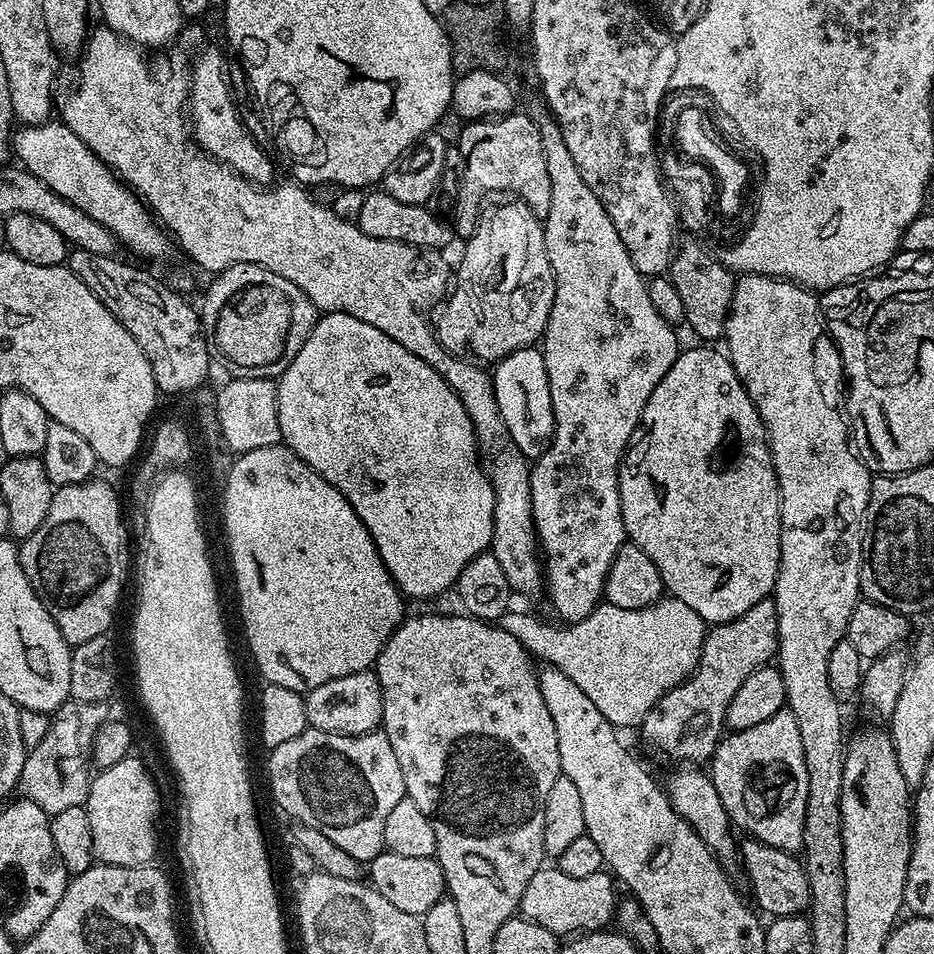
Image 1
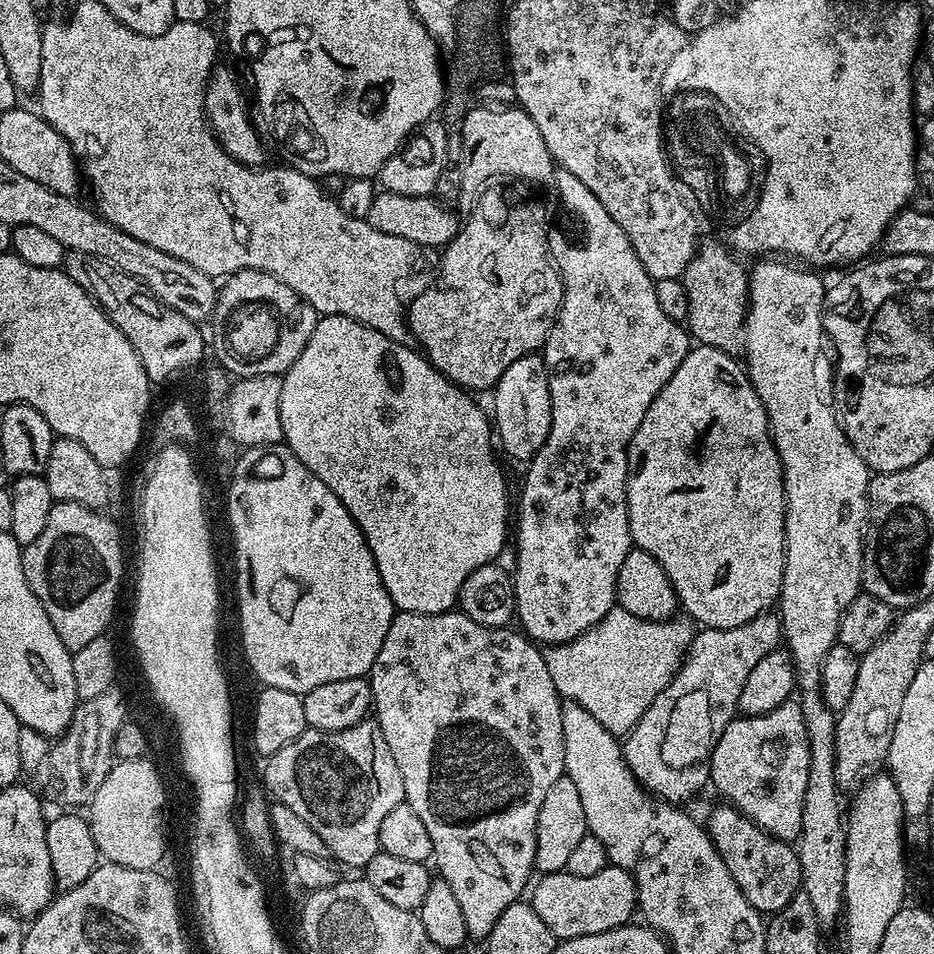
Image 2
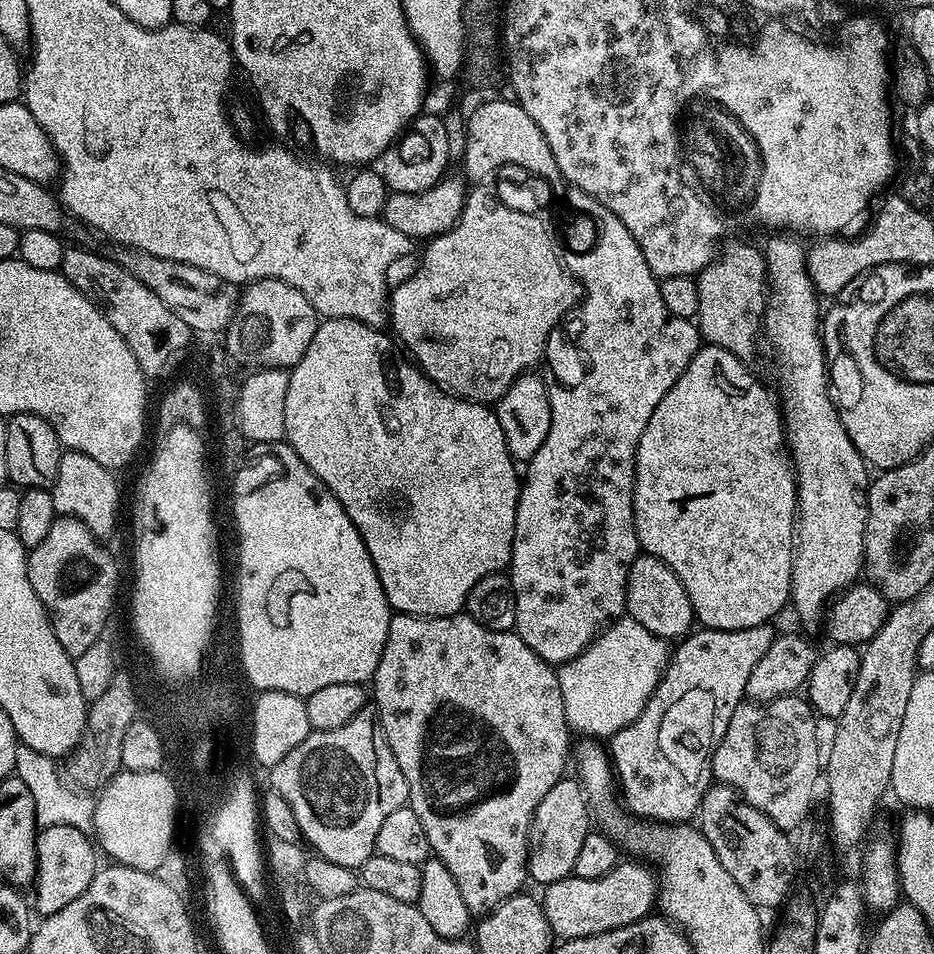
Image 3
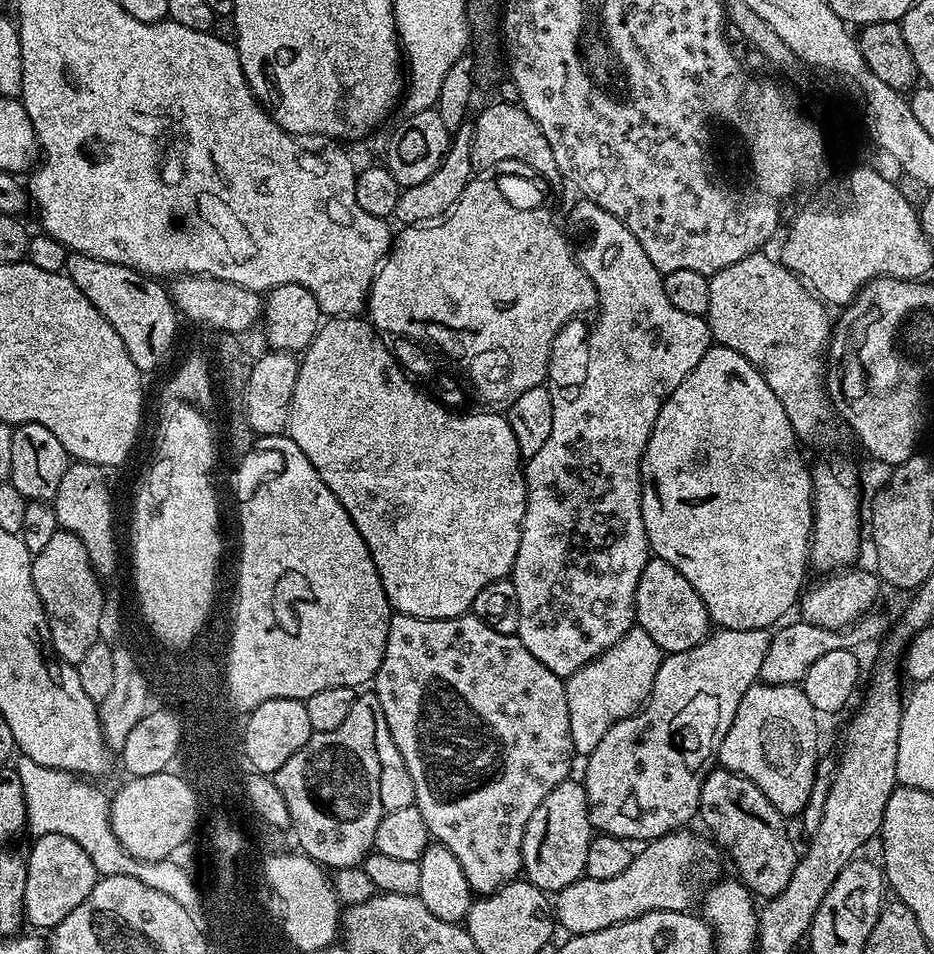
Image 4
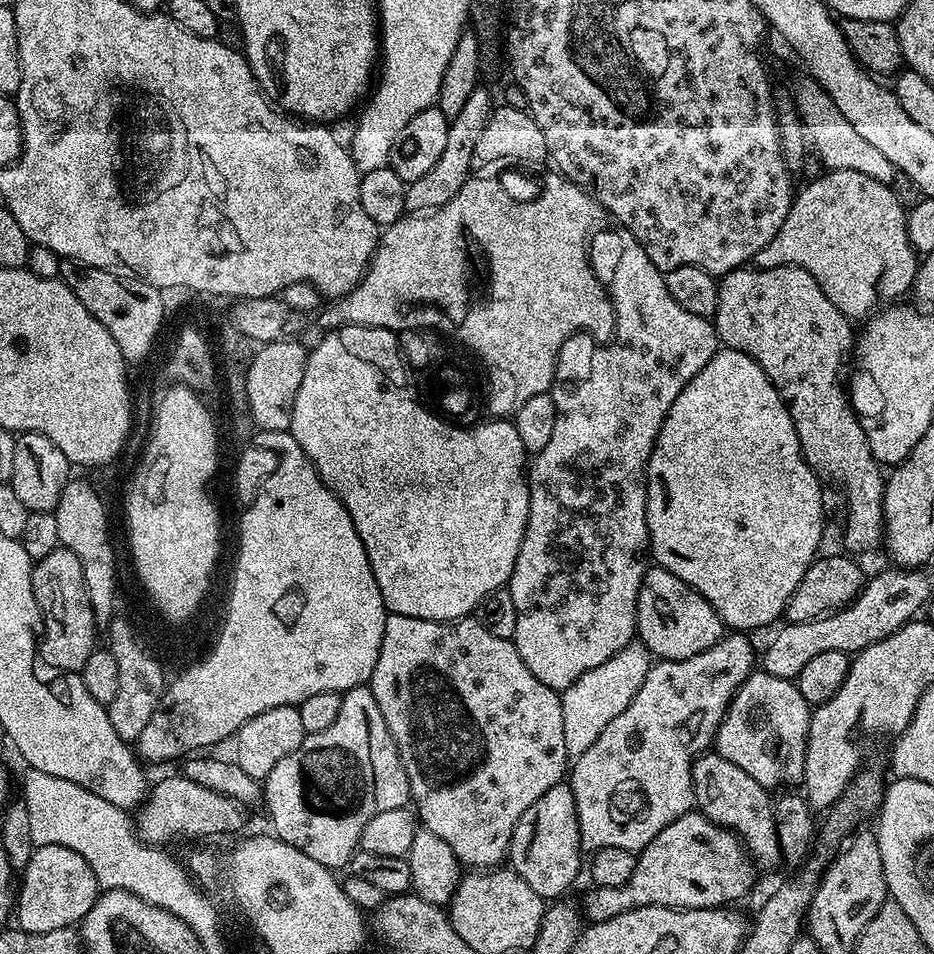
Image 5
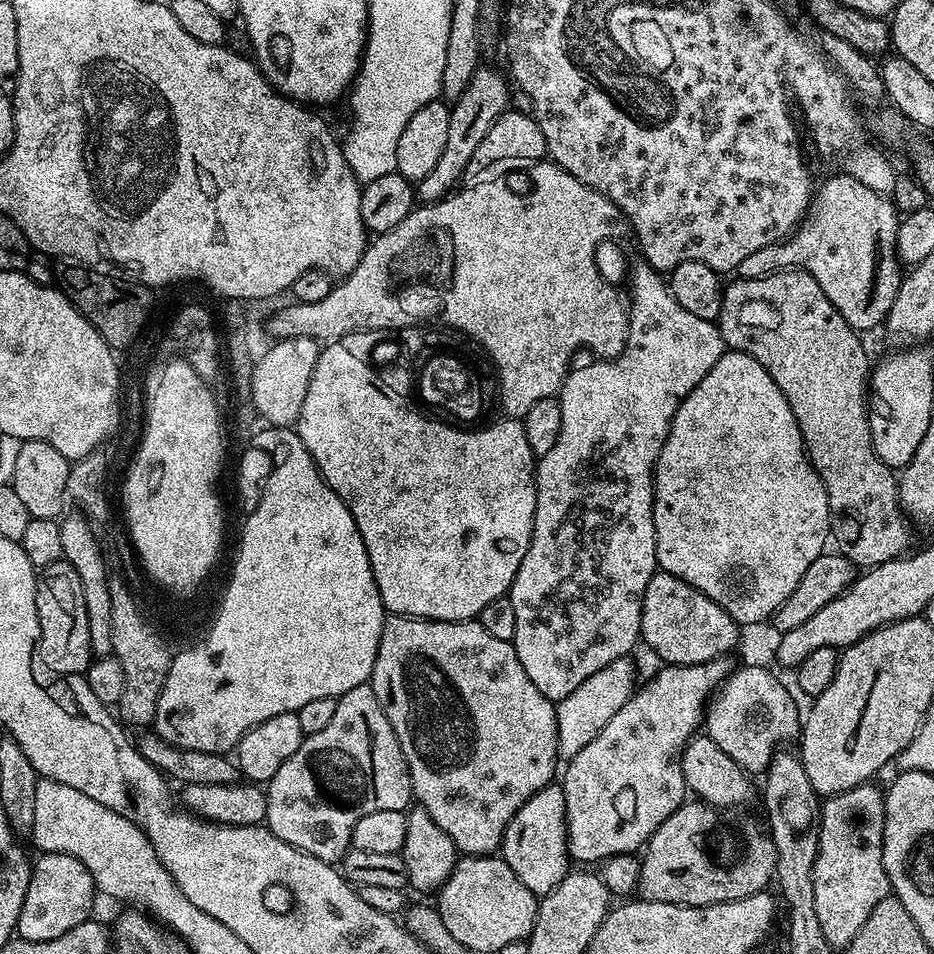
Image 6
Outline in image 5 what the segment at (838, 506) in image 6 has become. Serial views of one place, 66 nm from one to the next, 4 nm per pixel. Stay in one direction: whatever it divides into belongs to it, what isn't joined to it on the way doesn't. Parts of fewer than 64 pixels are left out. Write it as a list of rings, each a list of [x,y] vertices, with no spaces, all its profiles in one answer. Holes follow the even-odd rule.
[[[745,266],[736,268],[732,272],[725,272],[719,277],[718,283],[718,310],[714,317],[716,326],[716,335],[719,343],[725,348],[733,348],[742,354],[746,354],[754,362],[758,362],[758,366],[766,374],[766,378],[770,378],[770,382],[778,390],[778,394],[782,397],[785,404],[788,405],[788,413],[794,422],[794,430],[798,430],[798,438],[802,446],[802,454],[806,458],[806,462],[814,469],[825,481],[833,480],[838,487],[844,491],[844,544],[849,553],[868,552],[875,544],[881,543],[884,535],[884,482],[885,473],[882,471],[881,465],[874,458],[874,454],[870,450],[870,442],[866,438],[866,430],[862,430],[860,425],[860,417],[852,409],[852,402],[849,393],[846,391],[846,384],[840,381],[840,363],[844,359],[849,359],[850,353],[854,348],[854,328],[848,317],[842,315],[838,310],[838,306],[834,306],[834,302],[830,302],[830,298],[826,298],[826,294],[822,290],[822,286],[818,286],[818,282],[806,270],[785,266],[782,268],[758,268],[755,266]]]

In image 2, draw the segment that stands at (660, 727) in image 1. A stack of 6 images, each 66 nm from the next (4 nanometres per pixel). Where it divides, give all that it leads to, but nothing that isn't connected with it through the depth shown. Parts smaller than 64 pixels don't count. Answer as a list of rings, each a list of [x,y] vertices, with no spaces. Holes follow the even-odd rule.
[[[775,611],[763,612],[760,616],[750,618],[742,626],[733,628],[704,628],[697,631],[684,654],[684,661],[676,671],[676,677],[650,702],[646,714],[634,725],[631,732],[623,737],[622,747],[624,760],[630,766],[636,781],[653,796],[679,805],[680,800],[688,800],[695,792],[700,792],[710,780],[710,764],[712,751],[722,738],[722,730],[738,716],[738,698],[742,694],[742,686],[746,686],[746,678],[750,678],[750,670],[766,658],[766,654],[777,651],[782,644],[782,625]]]

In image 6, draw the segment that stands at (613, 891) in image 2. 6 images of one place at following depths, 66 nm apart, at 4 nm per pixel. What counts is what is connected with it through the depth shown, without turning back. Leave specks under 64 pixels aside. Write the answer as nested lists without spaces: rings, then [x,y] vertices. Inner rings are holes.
[[[703,802],[681,804],[643,849],[639,899],[701,908],[765,891],[776,875],[776,854],[772,837],[760,824],[744,810],[725,811]]]

